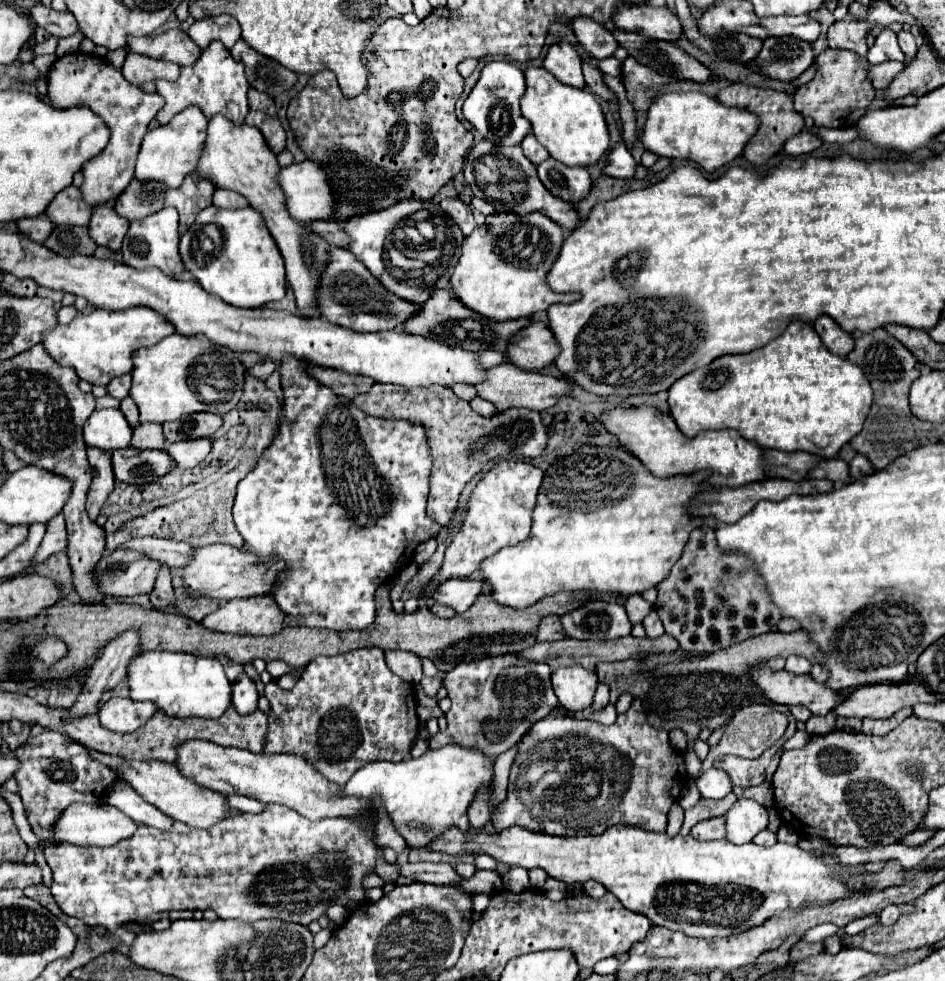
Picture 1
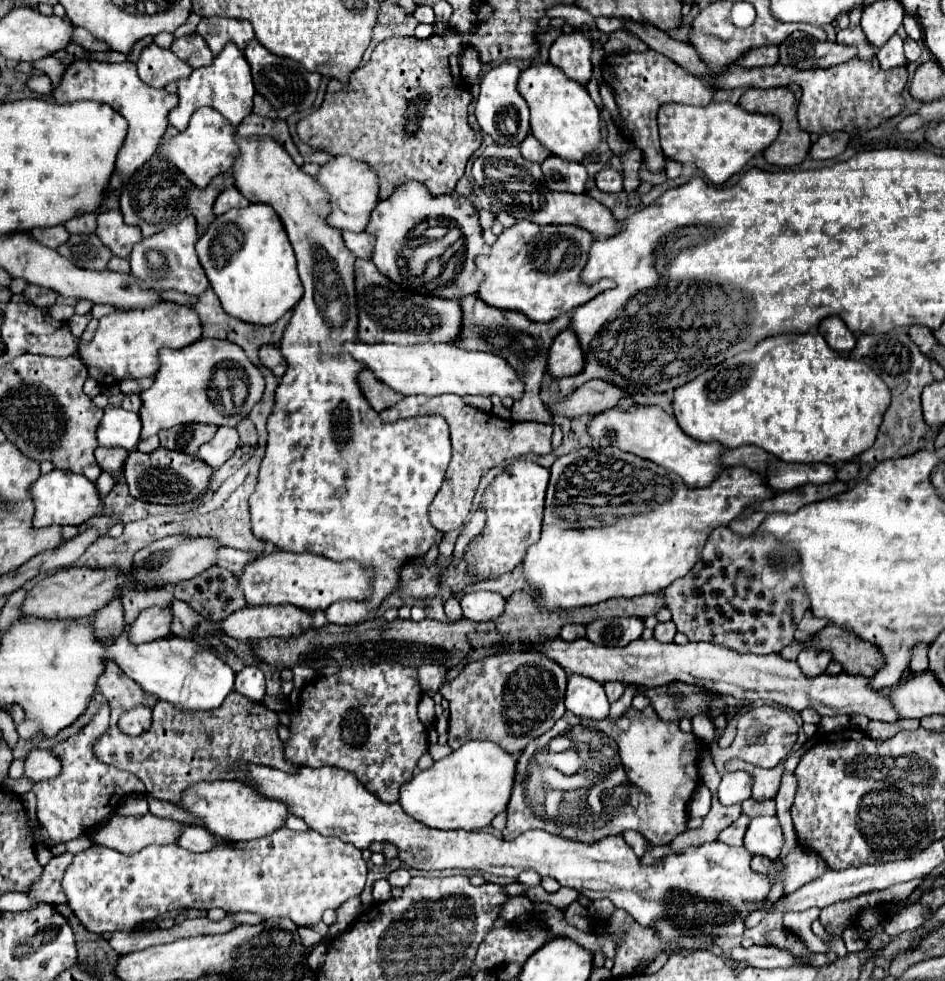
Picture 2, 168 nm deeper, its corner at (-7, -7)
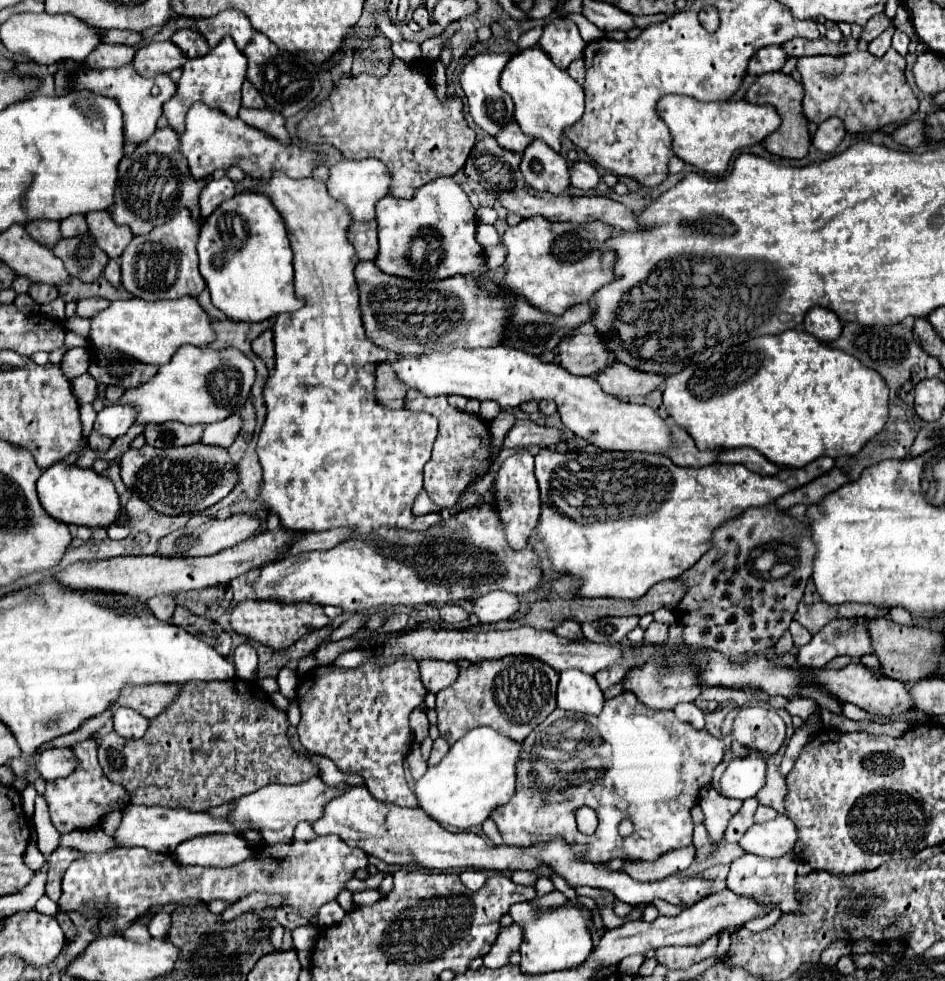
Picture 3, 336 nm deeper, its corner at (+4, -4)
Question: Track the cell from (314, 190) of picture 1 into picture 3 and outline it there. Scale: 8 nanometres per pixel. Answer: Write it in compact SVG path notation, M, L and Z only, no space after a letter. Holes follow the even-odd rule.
M376 158L342 160L330 168L330 180L326 182L330 196L336 198L338 202L342 202L350 210L354 220L374 220L376 202L390 192L390 184L392 184L392 176L390 176L388 168Z

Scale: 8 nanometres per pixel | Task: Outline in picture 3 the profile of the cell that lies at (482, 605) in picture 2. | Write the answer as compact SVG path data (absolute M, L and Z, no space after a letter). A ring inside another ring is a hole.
M498 590L498 592L488 592L486 596L480 596L478 600L472 602L472 606L480 622L486 624L486 622L514 618L514 614L520 610L520 600L516 598L516 594Z

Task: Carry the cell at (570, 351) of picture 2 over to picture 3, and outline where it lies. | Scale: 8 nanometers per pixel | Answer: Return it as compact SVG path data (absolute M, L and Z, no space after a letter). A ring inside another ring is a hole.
M592 322L582 324L558 344L558 362L578 376L594 376L610 368L616 360L608 356L608 346Z

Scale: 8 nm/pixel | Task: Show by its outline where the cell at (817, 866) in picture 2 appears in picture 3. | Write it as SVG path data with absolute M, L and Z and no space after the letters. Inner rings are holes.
M744 854L732 862L726 878L726 886L738 896L752 896L752 900L760 900L760 904L776 904L776 908L780 908L782 912L790 912L796 908L796 898L794 898L796 866L798 866L798 858L794 854L784 856L780 860L768 860L762 856Z

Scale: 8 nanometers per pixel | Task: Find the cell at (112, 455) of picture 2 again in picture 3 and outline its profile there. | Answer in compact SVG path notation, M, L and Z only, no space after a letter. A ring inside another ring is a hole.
M92 432L92 434L88 436L88 446L90 446L92 450L96 450L96 452L106 452L106 450L112 446L112 440L110 440L108 436L102 436L102 434L98 434L98 432Z

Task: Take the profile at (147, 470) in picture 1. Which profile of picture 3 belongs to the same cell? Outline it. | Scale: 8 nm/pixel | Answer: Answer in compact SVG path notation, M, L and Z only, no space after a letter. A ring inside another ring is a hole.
M190 444L188 448L152 448L142 446L140 450L128 450L120 458L122 480L132 494L140 496L160 514L186 514L202 512L232 492L240 476L226 448Z

